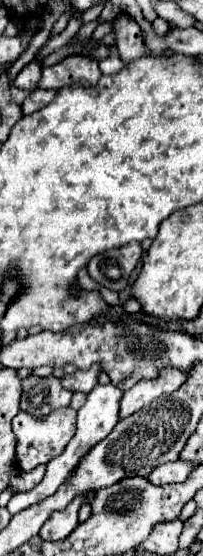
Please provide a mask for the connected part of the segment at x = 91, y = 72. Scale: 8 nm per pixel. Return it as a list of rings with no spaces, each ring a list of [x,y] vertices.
[[[68,56],[54,66],[42,68],[42,78],[38,80],[38,88],[44,90],[60,90],[62,86],[76,84],[78,80],[88,80],[96,84],[102,72],[98,68],[98,60],[90,60],[90,56]]]

